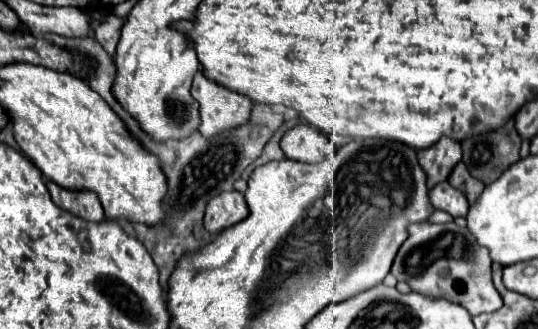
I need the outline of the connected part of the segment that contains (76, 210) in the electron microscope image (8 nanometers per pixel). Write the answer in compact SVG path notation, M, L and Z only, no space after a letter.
M52 180L48 182L48 190L50 196L54 200L56 206L84 218L90 222L98 222L104 218L104 208L100 206L100 200L96 198L96 194L88 192L88 190L64 190L62 186L56 186Z

